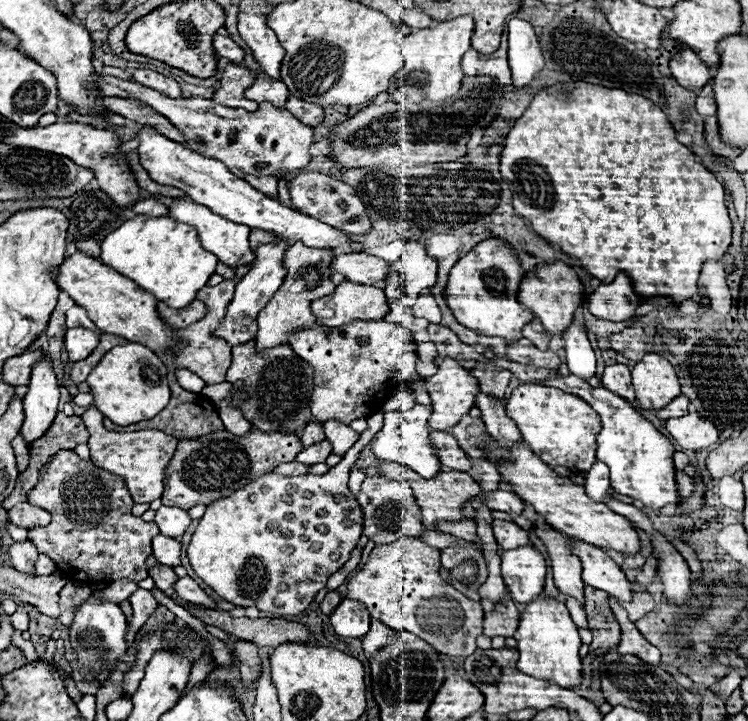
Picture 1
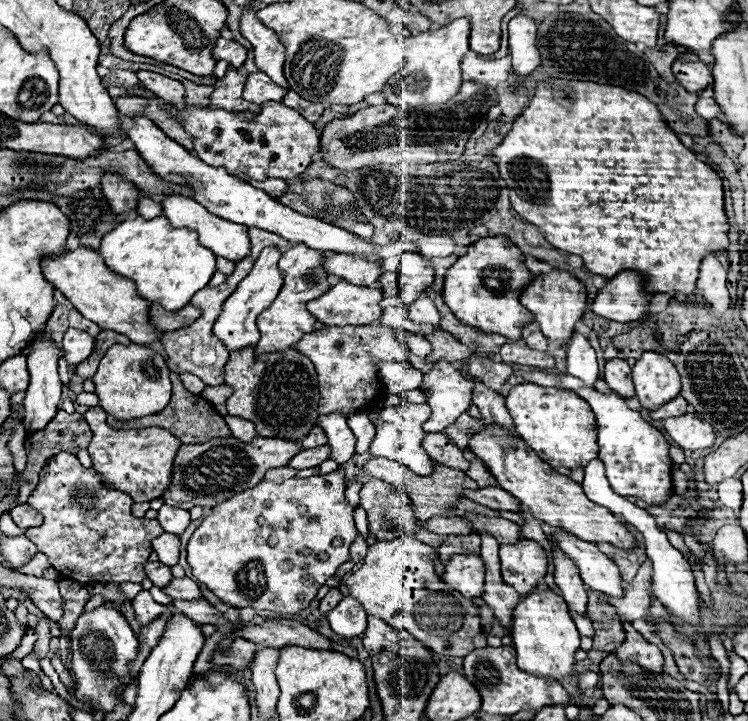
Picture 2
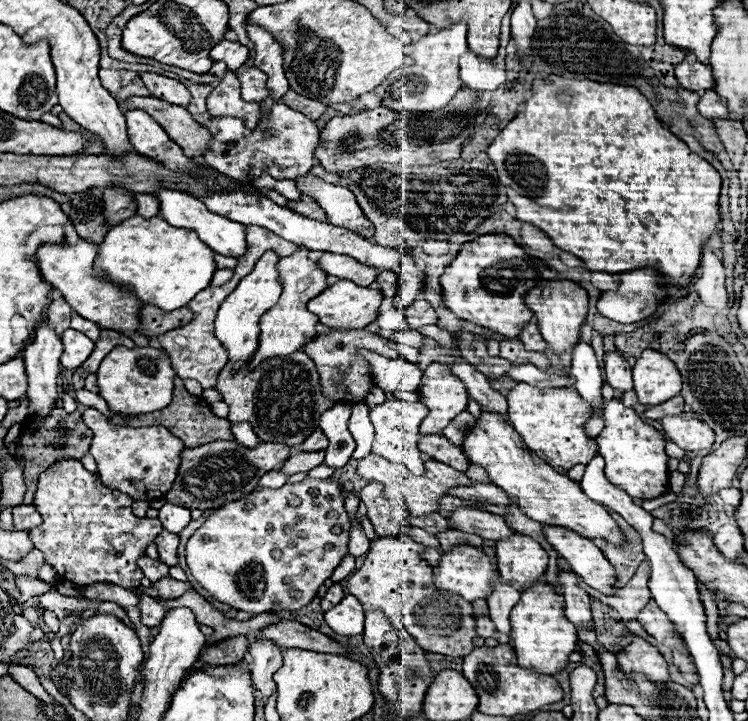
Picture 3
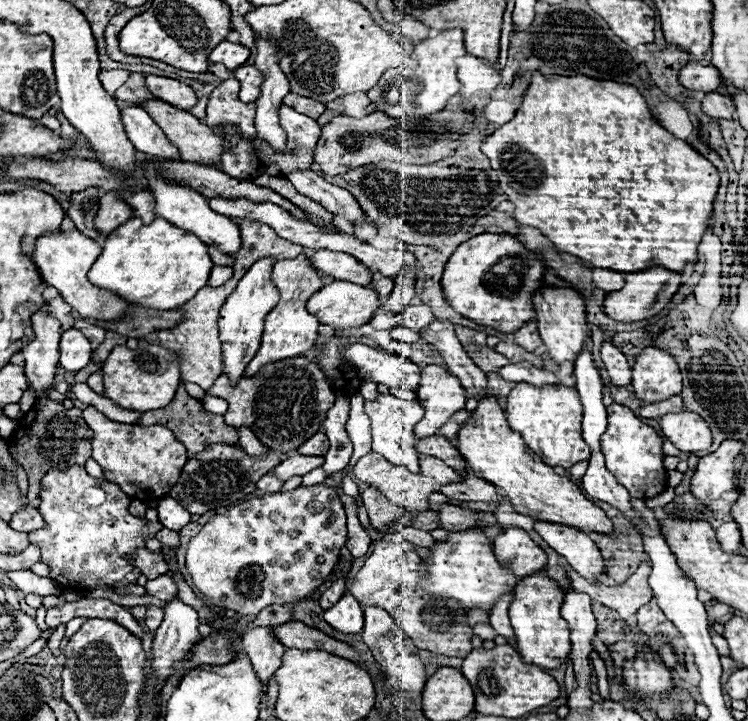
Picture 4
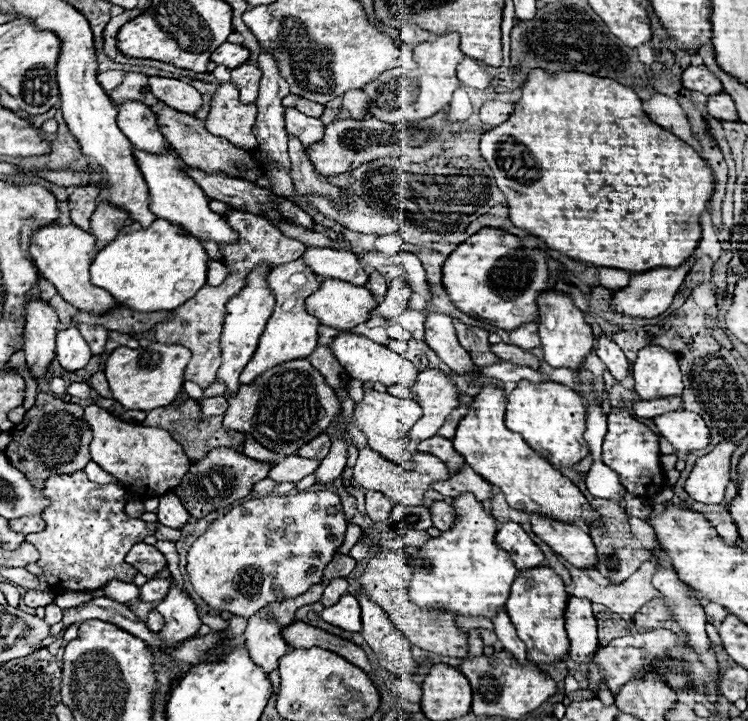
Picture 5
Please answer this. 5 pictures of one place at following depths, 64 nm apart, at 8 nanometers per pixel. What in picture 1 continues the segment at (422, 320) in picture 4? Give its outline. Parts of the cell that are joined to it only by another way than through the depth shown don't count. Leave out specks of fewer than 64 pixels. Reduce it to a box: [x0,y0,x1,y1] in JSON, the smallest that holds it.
[412,294,442,324]

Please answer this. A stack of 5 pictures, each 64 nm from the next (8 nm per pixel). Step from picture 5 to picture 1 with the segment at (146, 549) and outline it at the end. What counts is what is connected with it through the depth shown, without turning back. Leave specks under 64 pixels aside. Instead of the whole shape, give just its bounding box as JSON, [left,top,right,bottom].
[148,564,178,600]

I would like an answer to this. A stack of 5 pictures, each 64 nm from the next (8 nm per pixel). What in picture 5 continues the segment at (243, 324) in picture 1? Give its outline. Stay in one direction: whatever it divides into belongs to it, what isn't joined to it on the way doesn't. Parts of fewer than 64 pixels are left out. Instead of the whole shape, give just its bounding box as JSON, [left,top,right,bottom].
[216,266,276,394]

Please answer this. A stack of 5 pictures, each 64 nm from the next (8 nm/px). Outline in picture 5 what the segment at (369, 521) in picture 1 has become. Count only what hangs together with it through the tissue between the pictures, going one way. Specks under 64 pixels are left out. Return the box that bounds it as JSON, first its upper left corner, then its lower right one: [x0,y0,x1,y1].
[366,490,392,522]

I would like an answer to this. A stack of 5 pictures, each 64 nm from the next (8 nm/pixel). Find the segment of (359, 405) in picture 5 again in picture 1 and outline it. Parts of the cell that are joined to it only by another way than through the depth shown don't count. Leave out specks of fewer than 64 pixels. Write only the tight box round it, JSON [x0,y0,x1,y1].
[370,404,440,478]

